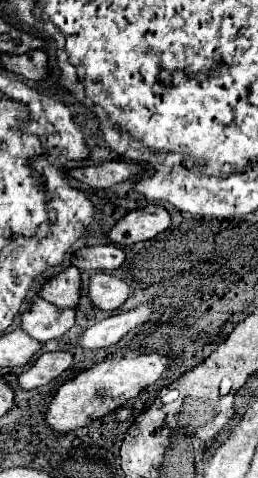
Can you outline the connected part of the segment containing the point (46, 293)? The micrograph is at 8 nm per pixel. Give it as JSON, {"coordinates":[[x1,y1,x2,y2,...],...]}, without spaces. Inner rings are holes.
{"coordinates":[[71,266,67,268,65,272,61,272,59,276,55,276,53,280,49,280,39,296,47,302,51,302,53,306,57,306,59,310,65,310,65,308,77,308,79,300,81,300,81,272]]}

